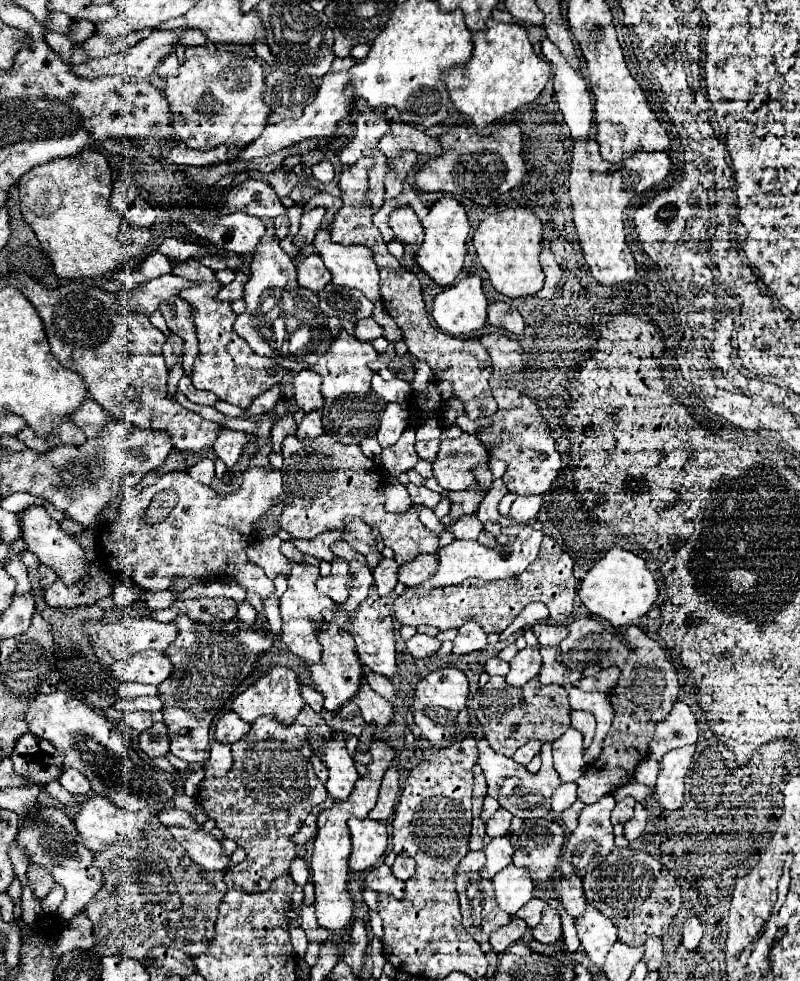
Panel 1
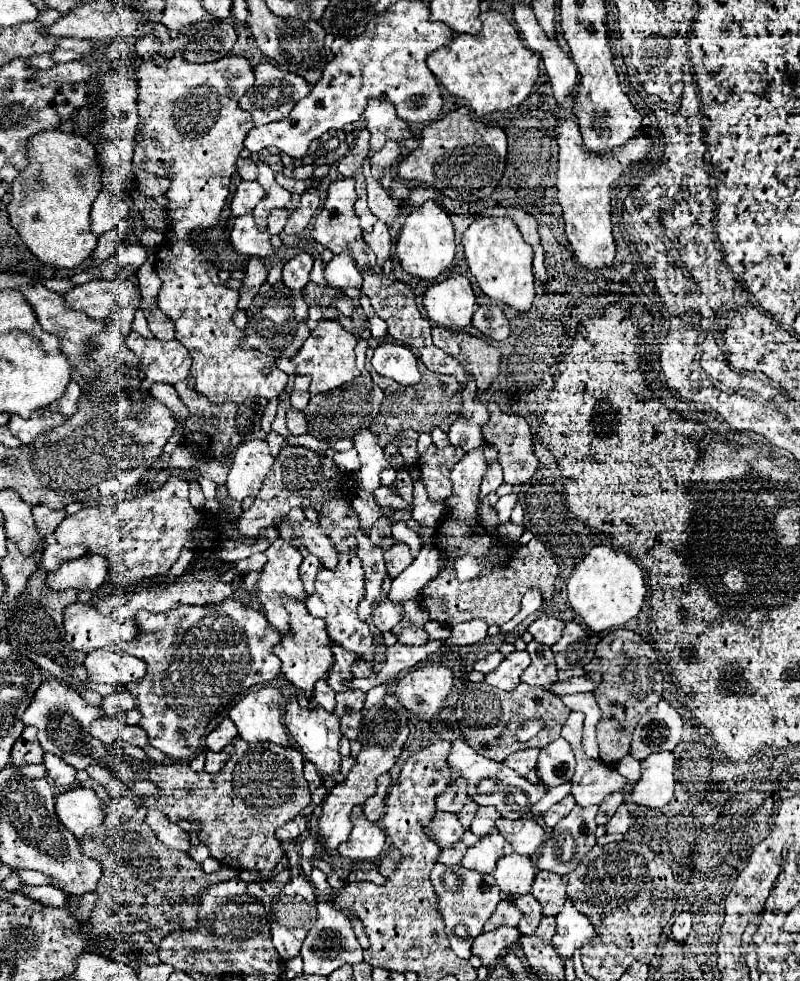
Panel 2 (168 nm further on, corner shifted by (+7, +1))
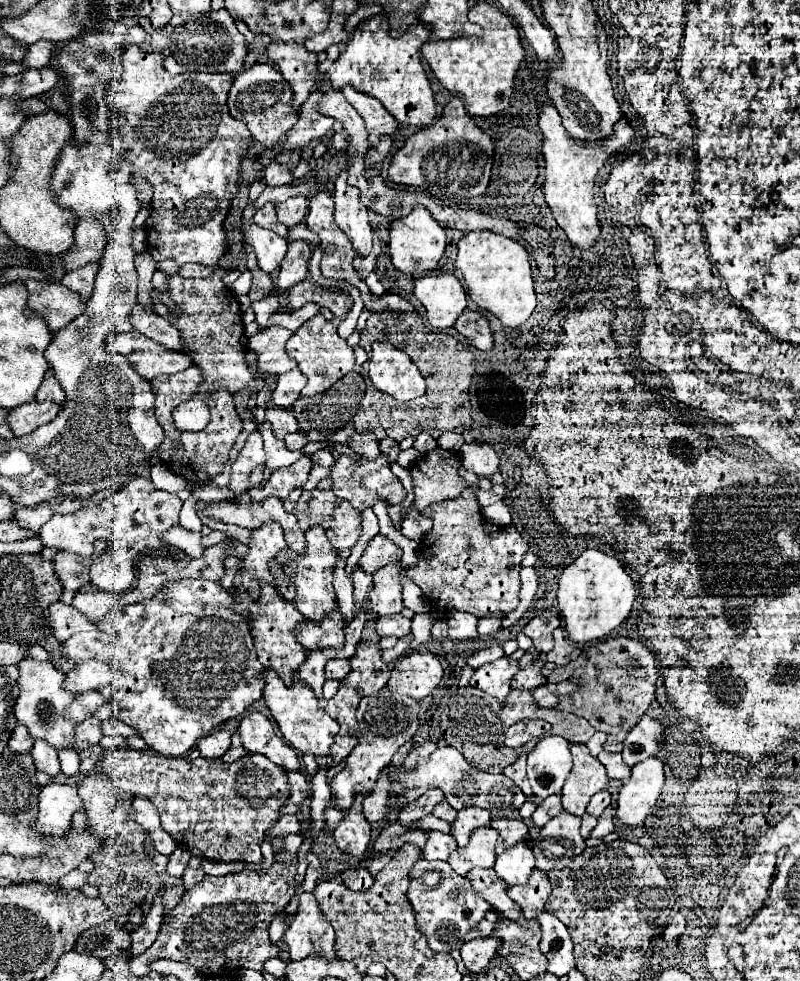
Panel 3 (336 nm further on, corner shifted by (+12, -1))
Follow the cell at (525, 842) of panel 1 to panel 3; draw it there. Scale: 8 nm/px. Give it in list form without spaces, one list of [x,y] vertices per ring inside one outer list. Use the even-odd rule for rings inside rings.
[[[492,819],[490,827],[500,833],[498,845],[496,845],[498,855],[508,847],[526,841],[526,835],[528,835],[528,827],[524,825],[524,821],[516,821],[516,819]]]

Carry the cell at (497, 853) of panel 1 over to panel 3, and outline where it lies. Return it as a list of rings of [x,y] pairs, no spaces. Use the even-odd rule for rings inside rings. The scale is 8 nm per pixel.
[[[480,827],[472,833],[466,847],[460,847],[450,855],[448,863],[458,875],[468,875],[468,871],[476,867],[492,867],[496,861],[496,839],[498,831],[494,831],[492,827]]]

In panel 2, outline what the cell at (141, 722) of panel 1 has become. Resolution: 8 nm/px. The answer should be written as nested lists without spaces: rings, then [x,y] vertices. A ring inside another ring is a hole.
[[[123,715],[119,717],[101,717],[91,723],[91,735],[101,743],[113,745],[119,739],[119,729],[123,727]]]

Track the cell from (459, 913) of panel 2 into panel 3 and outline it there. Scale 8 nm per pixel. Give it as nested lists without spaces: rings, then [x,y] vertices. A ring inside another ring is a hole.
[[[418,861],[412,869],[408,899],[414,907],[418,927],[426,933],[434,951],[454,951],[466,941],[466,933],[480,923],[492,905],[470,889],[470,879],[458,875],[446,861]]]

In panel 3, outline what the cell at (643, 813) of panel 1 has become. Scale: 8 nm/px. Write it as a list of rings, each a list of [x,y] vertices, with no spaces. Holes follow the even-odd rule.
[[[608,807],[600,817],[598,817],[598,825],[592,829],[590,837],[604,837],[608,833],[614,831],[614,809]]]

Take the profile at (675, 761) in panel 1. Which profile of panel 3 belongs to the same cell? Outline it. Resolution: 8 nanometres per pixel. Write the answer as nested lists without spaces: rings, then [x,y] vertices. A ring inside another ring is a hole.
[[[648,757],[632,767],[632,777],[618,793],[618,817],[624,825],[640,825],[654,809],[664,787],[664,765]]]

